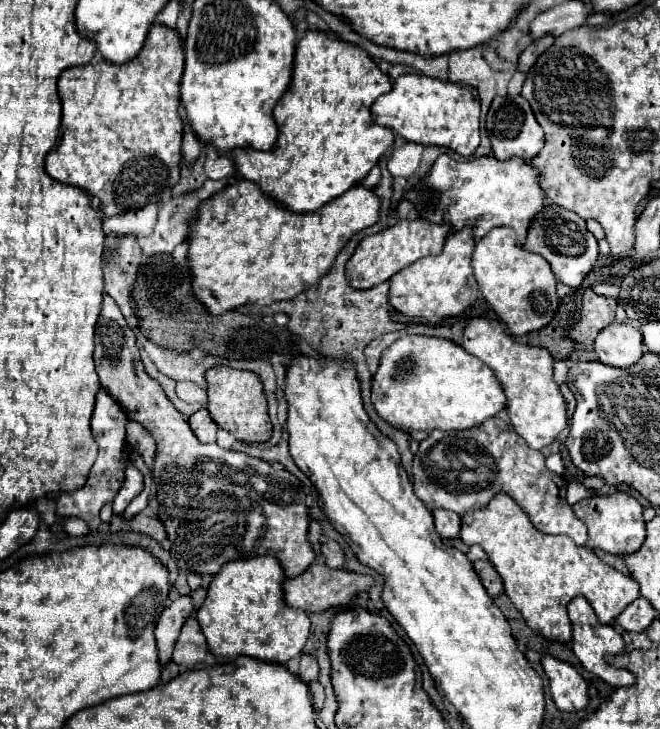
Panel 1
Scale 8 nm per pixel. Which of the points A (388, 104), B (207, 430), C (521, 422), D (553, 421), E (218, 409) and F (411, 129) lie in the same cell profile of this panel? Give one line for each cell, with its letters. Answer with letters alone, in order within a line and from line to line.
A F
B
C D
E

